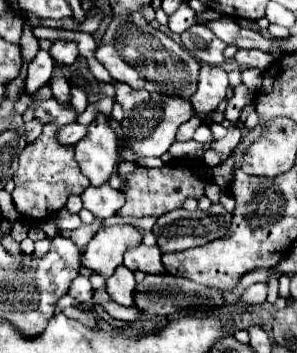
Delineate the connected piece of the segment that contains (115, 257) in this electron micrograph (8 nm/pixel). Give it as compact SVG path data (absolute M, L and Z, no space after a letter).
M129 224L101 228L95 234L95 238L87 244L85 254L81 256L81 264L109 278L115 272L115 268L123 264L125 250L135 248L141 242L143 234Z

